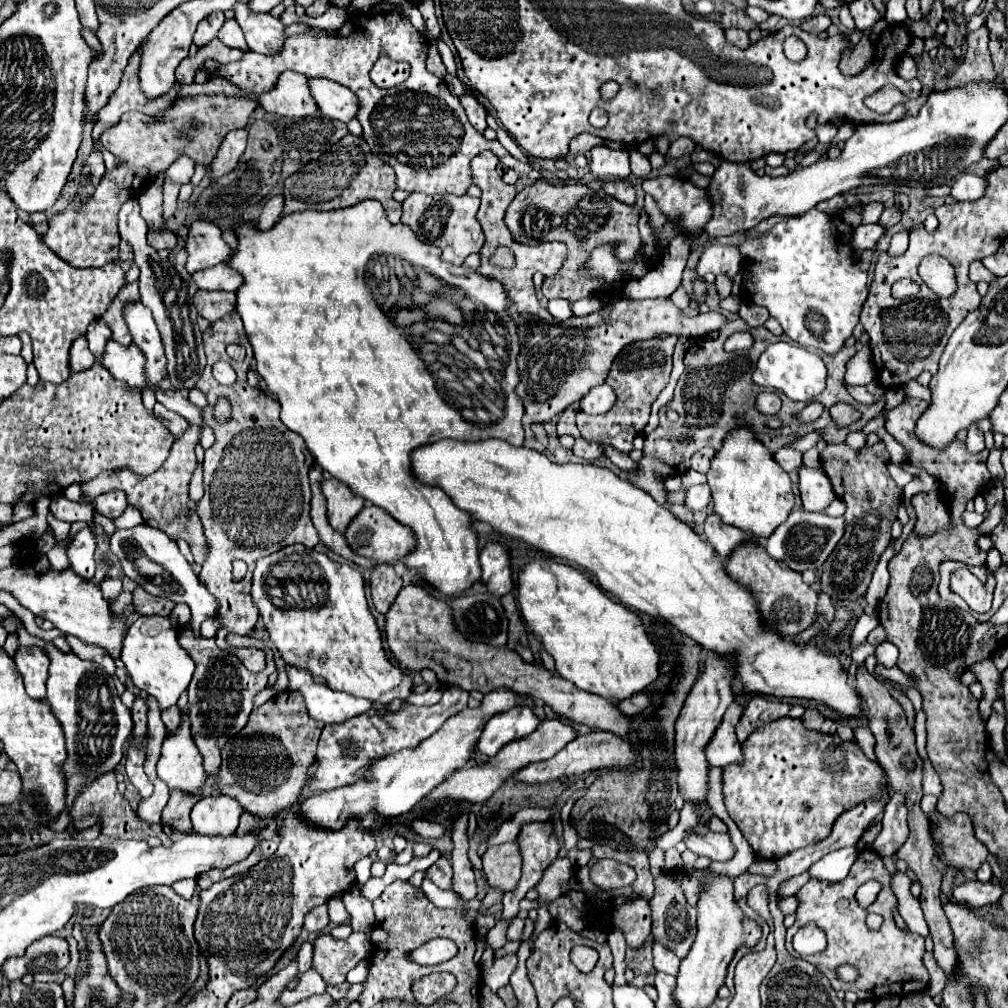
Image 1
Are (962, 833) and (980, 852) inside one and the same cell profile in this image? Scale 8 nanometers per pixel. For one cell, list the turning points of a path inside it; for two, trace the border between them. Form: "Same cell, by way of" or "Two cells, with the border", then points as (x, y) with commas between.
Same cell, by way of (966, 847)

